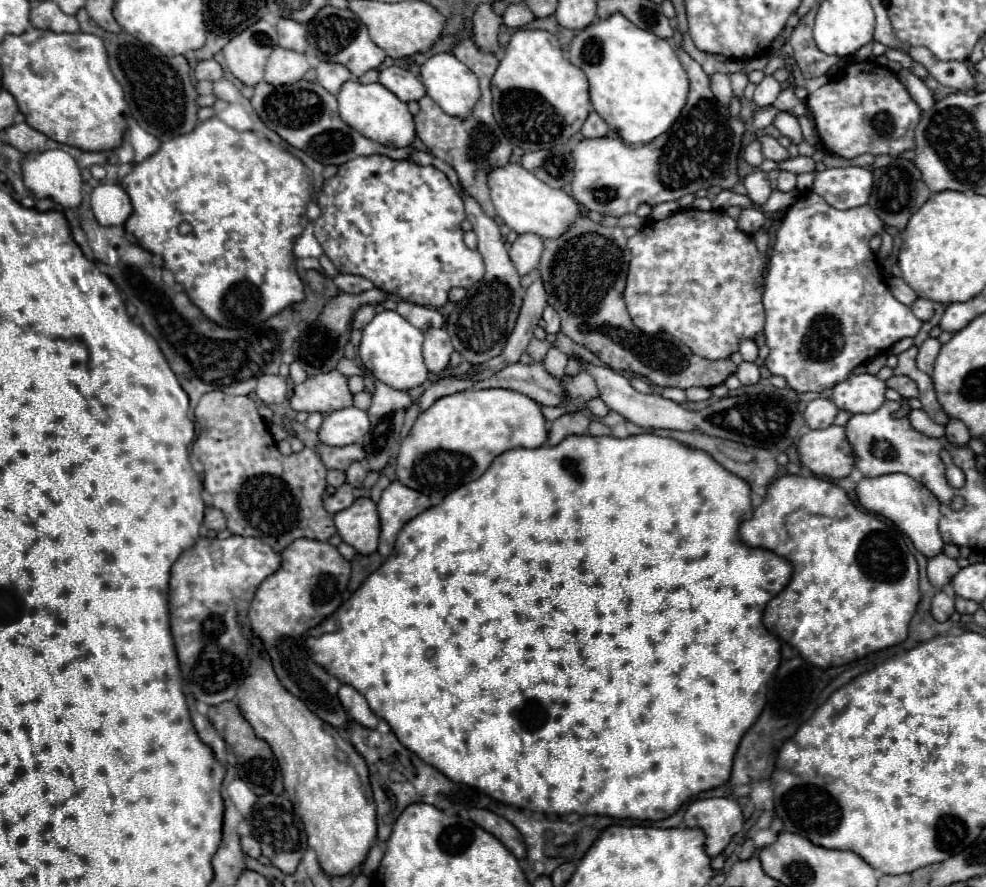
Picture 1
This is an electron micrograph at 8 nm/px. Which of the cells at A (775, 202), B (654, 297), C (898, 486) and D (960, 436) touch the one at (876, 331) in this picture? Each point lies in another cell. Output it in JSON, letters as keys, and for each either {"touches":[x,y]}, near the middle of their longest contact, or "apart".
{"A":{"touches":[793,203]},"B":{"touches":[763,293]},"C":"apart","D":"apart"}

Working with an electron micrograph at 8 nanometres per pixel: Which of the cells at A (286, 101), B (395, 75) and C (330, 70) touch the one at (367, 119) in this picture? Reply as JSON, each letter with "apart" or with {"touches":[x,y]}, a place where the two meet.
{"A":{"touches":[361,133]},"B":{"touches":[392,92]},"C":{"touches":[343,83]}}

